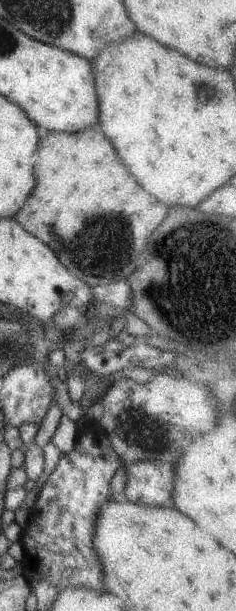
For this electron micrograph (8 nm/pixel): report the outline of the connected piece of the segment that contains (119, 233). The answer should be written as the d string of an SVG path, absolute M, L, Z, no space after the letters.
M96 127L83 129L80 133L46 131L40 137L36 155L36 189L32 189L24 209L16 213L16 221L51 247L62 265L86 285L103 286L116 280L127 280L136 269L136 261L141 260L148 235L166 219L168 209L128 175L116 149Z

